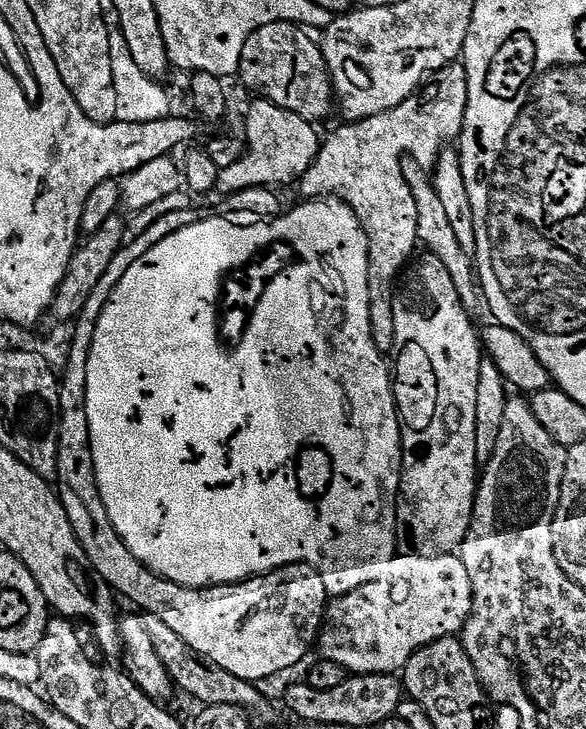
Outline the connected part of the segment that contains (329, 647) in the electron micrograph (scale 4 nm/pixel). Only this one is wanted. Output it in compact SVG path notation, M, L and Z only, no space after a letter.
M409 555L405 560L408 561L401 566L400 572L393 576L385 574L366 586L358 586L358 590L335 597L327 605L318 633L319 655L323 659L337 663L348 674L357 676L396 674L406 667L410 657L420 648L425 648L435 640L456 638L463 633L472 614L472 583L459 555Z

